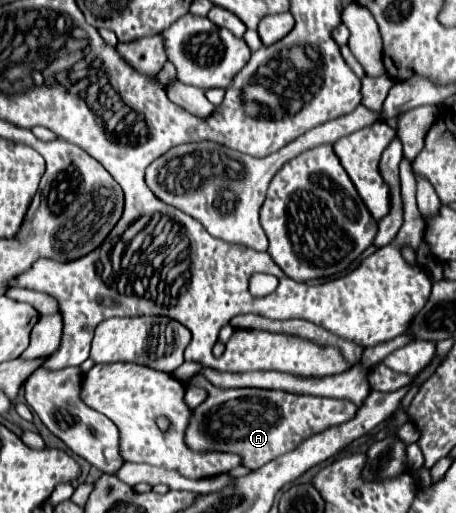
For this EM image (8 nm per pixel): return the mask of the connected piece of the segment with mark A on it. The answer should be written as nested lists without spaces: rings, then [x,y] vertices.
[[[207,388],[209,396],[193,410],[185,442],[193,450],[221,450],[243,456],[243,466],[261,468],[263,464],[295,450],[309,436],[351,420],[357,412],[349,400],[291,394],[285,390],[263,388]]]

